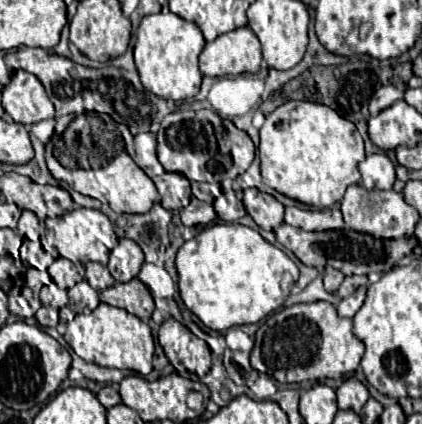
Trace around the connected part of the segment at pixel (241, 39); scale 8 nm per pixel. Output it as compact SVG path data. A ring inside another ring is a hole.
M238 28L208 42L200 54L200 72L204 76L256 74L262 64L258 36L248 28Z

